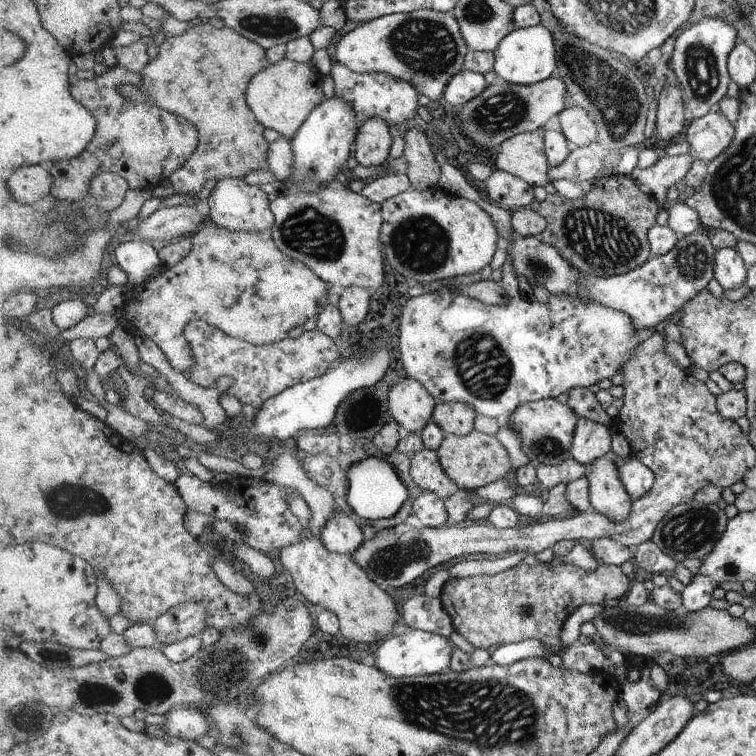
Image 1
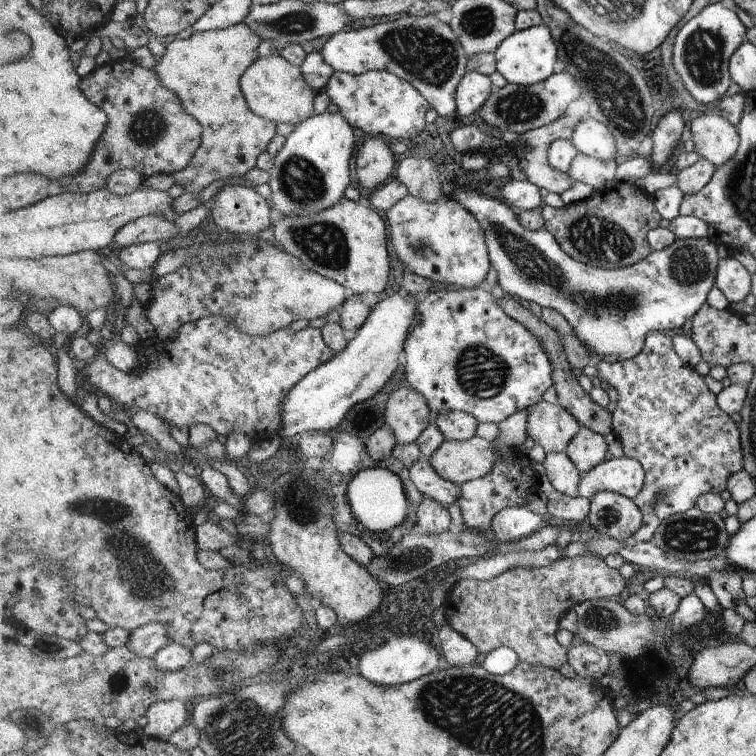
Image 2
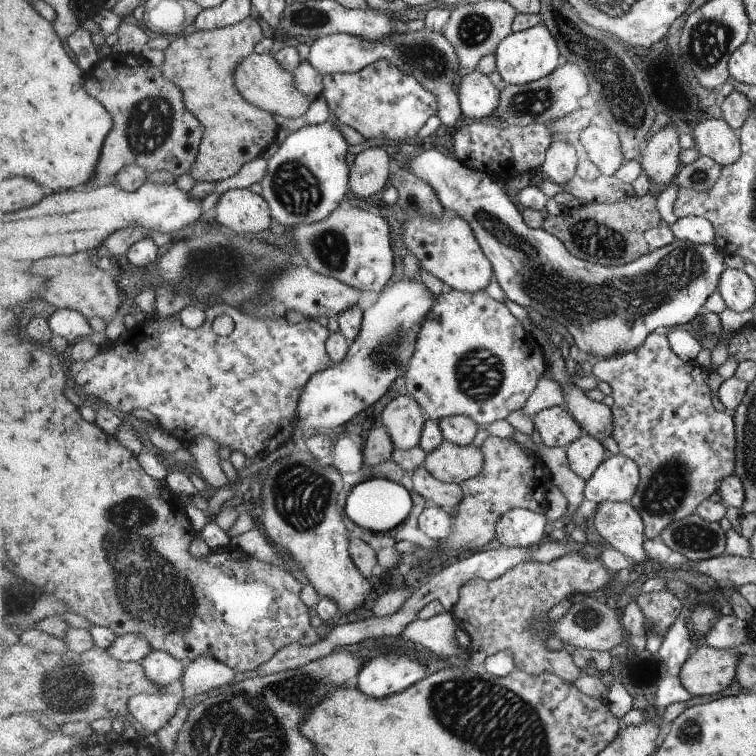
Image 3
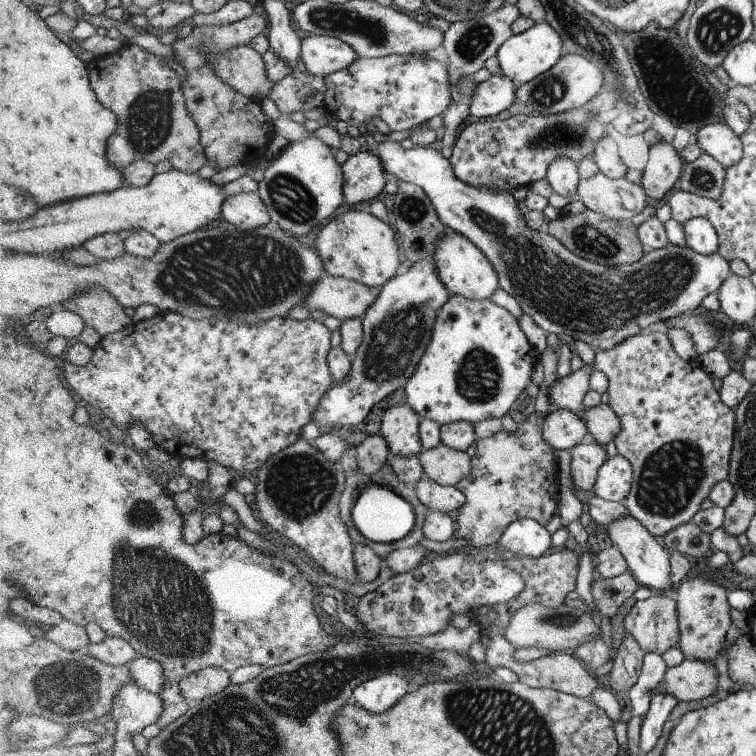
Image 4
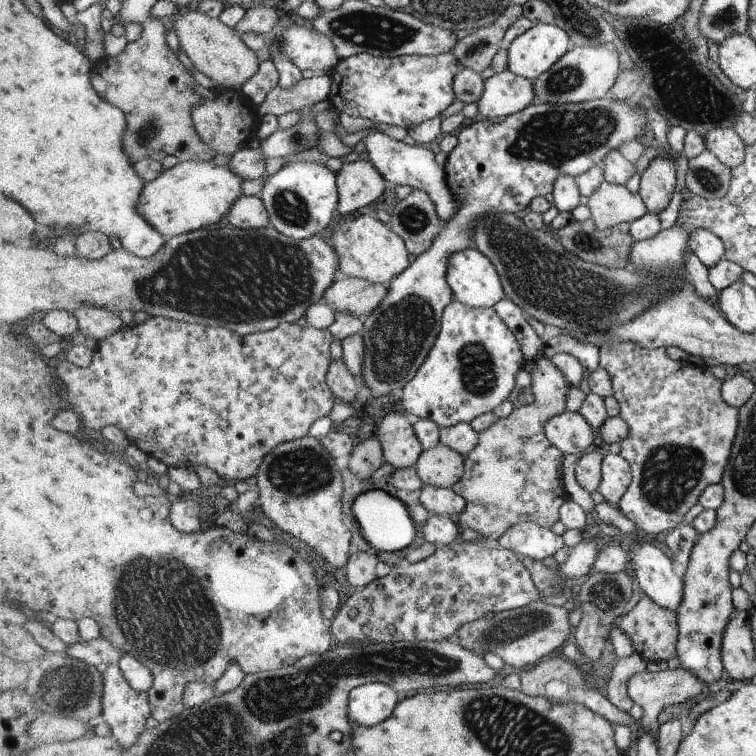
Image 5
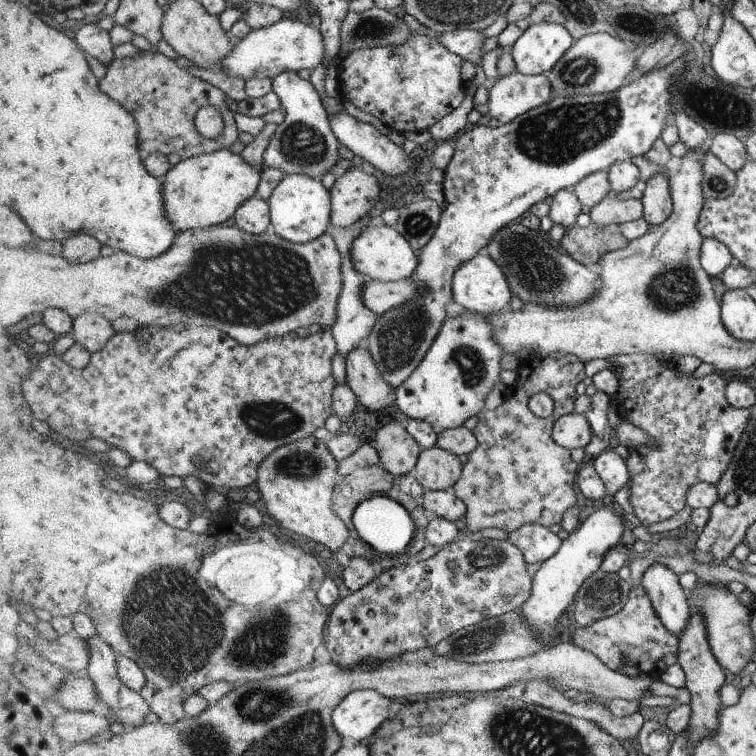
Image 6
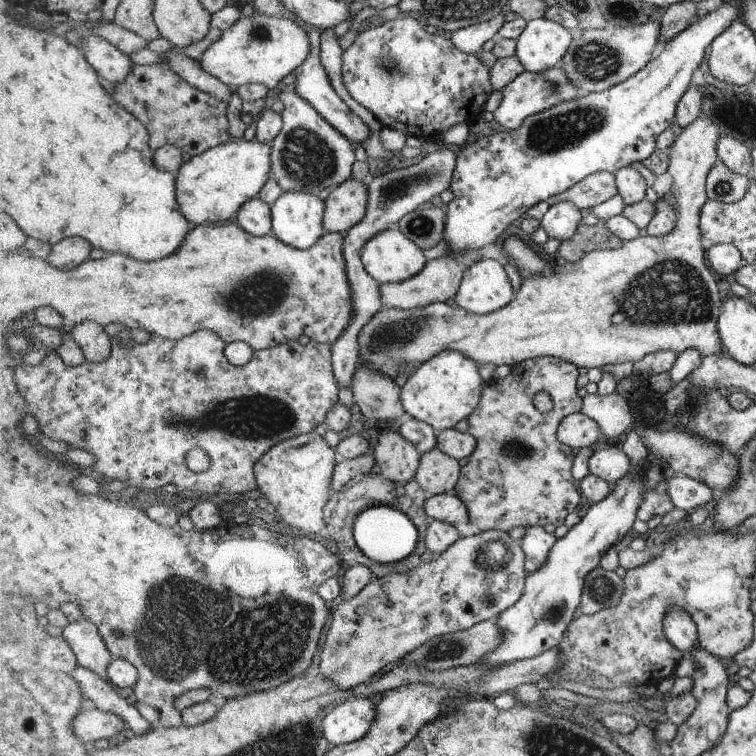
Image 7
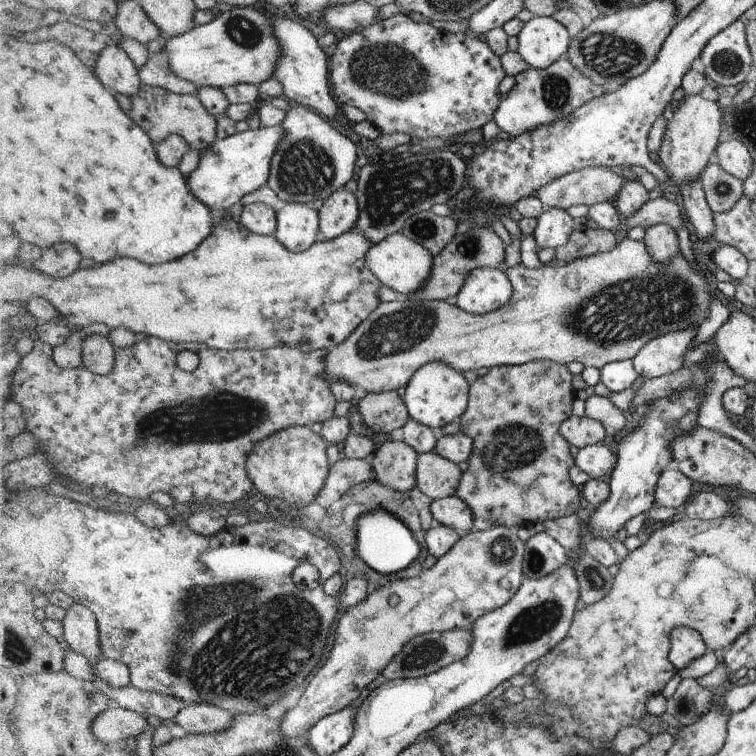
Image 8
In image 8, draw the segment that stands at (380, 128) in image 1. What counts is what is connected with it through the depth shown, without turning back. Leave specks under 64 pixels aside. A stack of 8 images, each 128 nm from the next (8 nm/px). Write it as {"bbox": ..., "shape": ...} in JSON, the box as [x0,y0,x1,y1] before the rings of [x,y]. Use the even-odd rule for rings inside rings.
{"bbox":[319,187,360,239],"shape":[[[342,187],[319,209],[320,239],[333,239],[351,231],[360,217],[357,195]]]}

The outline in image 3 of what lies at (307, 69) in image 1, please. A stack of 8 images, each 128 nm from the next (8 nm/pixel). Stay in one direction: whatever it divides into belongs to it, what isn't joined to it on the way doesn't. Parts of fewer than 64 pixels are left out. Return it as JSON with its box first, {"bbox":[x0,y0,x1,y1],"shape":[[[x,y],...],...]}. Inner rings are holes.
{"bbox":[235,52,311,118],"shape":[[[254,52],[246,57],[242,66],[239,66],[235,79],[246,102],[264,112],[270,112],[272,116],[300,118],[311,105],[311,100],[298,90],[293,73],[287,71],[273,53],[259,55]]]}

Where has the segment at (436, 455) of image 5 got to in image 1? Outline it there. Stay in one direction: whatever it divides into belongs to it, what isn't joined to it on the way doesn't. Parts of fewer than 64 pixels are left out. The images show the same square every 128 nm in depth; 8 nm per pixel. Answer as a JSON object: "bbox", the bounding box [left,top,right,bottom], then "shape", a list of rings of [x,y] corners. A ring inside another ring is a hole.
{"bbox":[437,430,526,495],"shape":[[[475,430],[464,436],[445,435],[445,440],[441,442],[437,450],[437,455],[446,476],[451,478],[459,489],[472,491],[487,484],[493,484],[497,480],[506,480],[509,484],[509,492],[516,492],[519,495],[526,490],[516,479],[516,469],[510,463],[509,451],[496,436]]]}

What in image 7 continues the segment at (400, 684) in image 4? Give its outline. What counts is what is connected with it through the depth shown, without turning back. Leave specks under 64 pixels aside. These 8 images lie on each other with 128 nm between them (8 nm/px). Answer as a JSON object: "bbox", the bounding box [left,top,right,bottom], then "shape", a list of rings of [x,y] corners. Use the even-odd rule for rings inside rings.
{"bbox":[321,697,376,748],"shape":[[[370,697],[337,703],[326,714],[321,733],[332,748],[360,740],[375,721],[376,705]]]}

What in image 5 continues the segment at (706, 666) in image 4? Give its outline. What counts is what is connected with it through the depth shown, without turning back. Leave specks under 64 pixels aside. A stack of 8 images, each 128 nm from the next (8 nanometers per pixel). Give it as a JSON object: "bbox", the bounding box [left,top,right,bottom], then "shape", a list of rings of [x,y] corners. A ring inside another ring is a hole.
{"bbox":[627,666,706,742],"shape":[[[682,666],[677,669],[666,669],[656,672],[645,670],[640,674],[636,674],[636,676],[633,676],[627,682],[627,693],[633,702],[642,706],[642,710],[644,710],[643,716],[637,722],[637,731],[652,733],[657,742],[657,734],[660,726],[657,718],[662,709],[670,704],[678,704],[678,702],[683,703],[695,699],[704,694],[706,689],[705,684],[695,674],[692,674]]]}

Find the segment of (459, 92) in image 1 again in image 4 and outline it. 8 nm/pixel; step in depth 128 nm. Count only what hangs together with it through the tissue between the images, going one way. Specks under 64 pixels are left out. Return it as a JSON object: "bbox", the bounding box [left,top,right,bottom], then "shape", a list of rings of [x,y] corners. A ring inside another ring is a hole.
{"bbox":[468,74,517,119],"shape":[[[498,74],[478,83],[468,102],[469,111],[476,118],[494,119],[504,110],[514,111],[517,86],[512,79]]]}

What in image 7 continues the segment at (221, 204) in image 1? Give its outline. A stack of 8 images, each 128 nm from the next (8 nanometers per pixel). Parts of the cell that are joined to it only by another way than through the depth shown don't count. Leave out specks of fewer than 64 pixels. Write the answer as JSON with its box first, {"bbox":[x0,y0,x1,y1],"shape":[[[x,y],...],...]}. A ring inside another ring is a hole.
{"bbox":[237,196,272,237],"shape":[[[260,196],[251,198],[242,205],[237,220],[250,234],[258,237],[272,234],[271,206]]]}

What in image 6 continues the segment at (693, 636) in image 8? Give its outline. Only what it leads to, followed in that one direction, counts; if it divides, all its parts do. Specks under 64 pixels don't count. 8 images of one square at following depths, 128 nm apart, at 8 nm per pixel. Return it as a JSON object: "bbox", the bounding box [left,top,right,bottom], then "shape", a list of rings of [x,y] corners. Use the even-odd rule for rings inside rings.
{"bbox":[641,561,692,639],"shape":[[[656,561],[644,571],[641,585],[653,600],[673,639],[684,633],[692,618],[692,605],[678,581],[678,575],[666,563]]]}

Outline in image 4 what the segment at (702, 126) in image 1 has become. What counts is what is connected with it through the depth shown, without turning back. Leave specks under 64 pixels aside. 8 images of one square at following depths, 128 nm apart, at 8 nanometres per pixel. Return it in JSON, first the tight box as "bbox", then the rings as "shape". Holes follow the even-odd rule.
{"bbox":[694,124,744,168],"shape":[[[710,124],[694,137],[702,152],[712,155],[725,168],[736,165],[744,156],[743,142],[732,129],[727,124]]]}

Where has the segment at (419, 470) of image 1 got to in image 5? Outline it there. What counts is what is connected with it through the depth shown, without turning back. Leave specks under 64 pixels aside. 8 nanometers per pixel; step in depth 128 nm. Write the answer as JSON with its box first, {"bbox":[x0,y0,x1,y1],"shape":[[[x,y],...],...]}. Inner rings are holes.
{"bbox":[420,485,466,517],"shape":[[[423,485],[420,492],[420,502],[430,514],[450,517],[460,514],[466,506],[465,498],[462,498],[450,487]]]}

